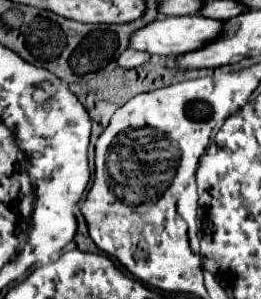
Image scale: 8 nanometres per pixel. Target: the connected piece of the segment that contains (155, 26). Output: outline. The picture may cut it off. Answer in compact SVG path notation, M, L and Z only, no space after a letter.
M171 16L171 18L161 18L153 20L143 28L137 28L133 36L129 38L129 48L137 52L149 52L149 54L183 54L183 52L193 52L201 48L201 44L207 44L209 40L215 40L221 34L221 22L203 18L203 16Z

